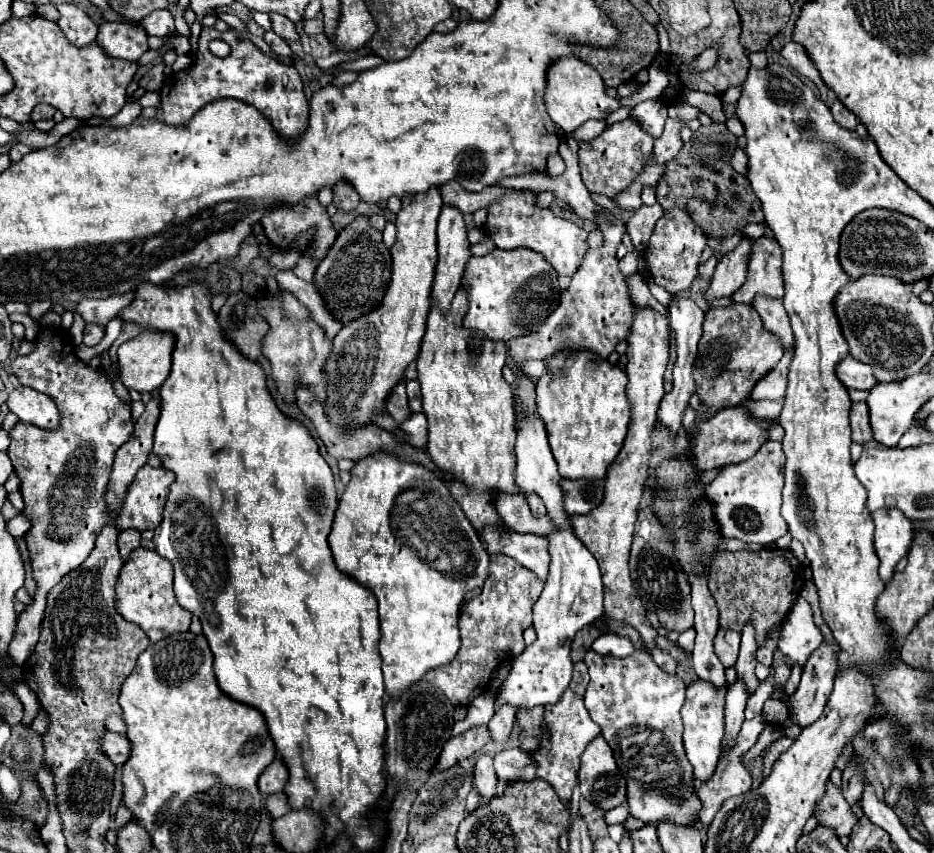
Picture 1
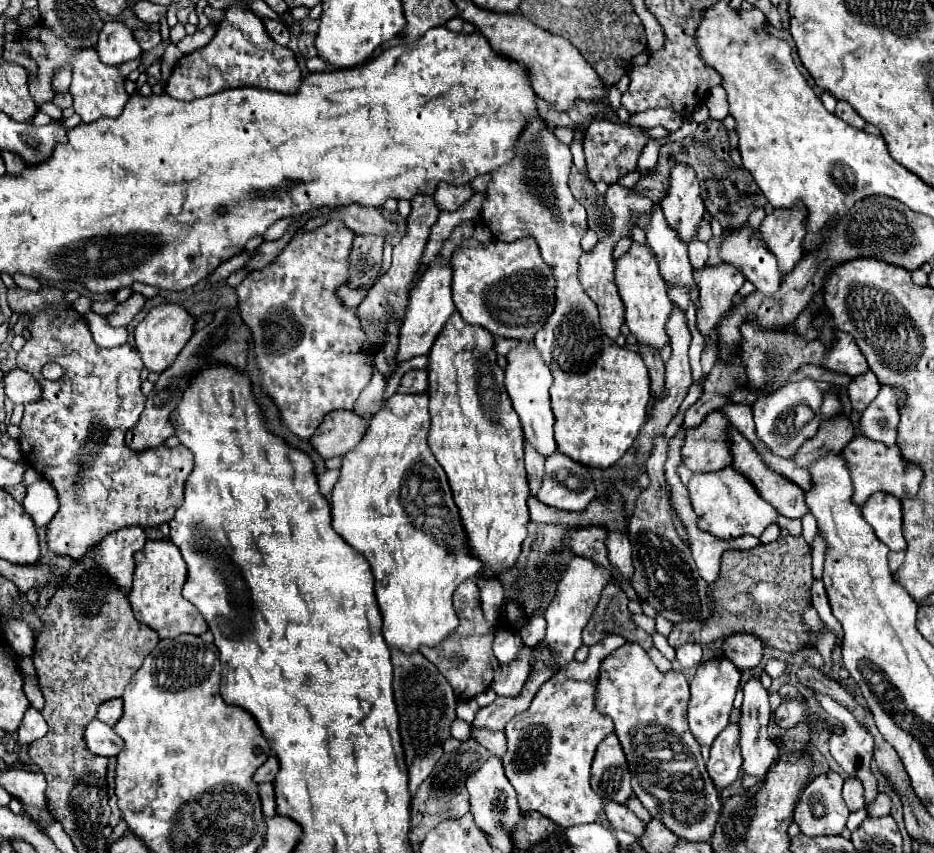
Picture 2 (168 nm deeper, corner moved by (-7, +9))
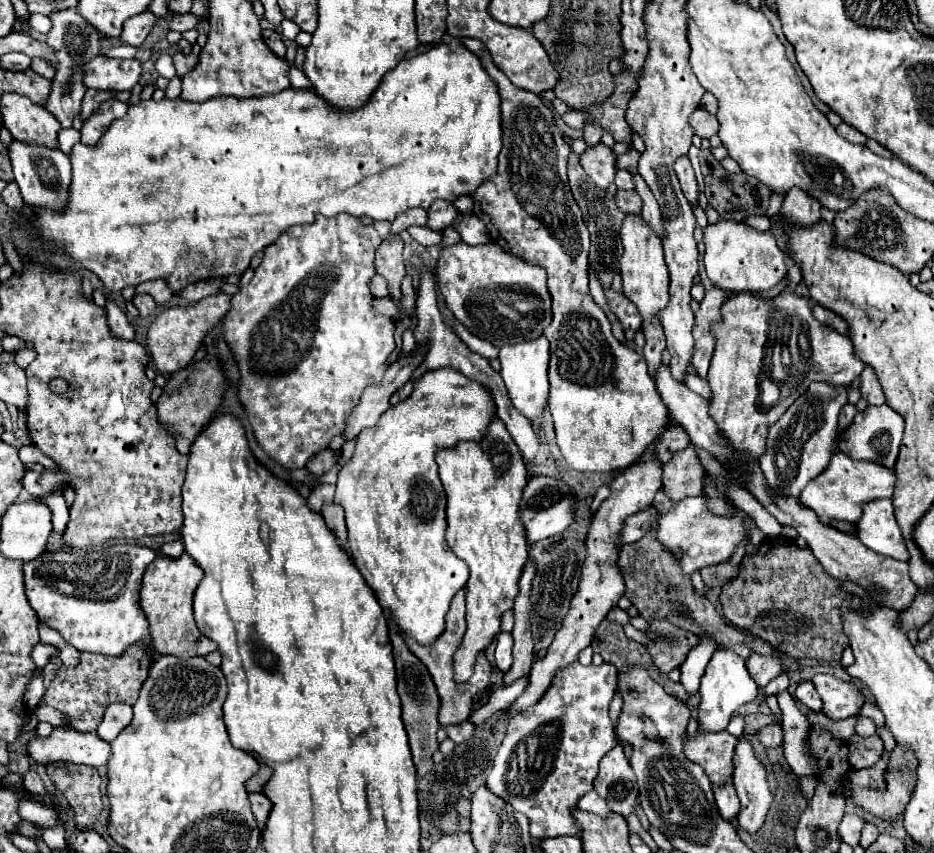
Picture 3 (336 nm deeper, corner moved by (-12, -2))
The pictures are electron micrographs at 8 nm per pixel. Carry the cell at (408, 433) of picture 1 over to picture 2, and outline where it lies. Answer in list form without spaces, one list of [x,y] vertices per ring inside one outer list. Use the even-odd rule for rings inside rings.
[[[393,394],[371,418],[363,440],[343,456],[341,476],[331,494],[331,514],[335,532],[353,546],[371,566],[375,596],[383,616],[383,636],[389,648],[419,652],[419,646],[435,646],[457,628],[451,594],[455,588],[481,572],[481,562],[465,548],[457,506],[451,498],[447,476],[427,446],[429,434],[429,394]]]

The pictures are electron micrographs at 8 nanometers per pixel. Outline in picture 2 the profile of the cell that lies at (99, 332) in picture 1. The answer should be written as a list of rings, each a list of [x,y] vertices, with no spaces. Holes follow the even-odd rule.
[[[133,292],[133,296],[131,296],[129,300],[125,300],[123,304],[119,304],[119,306],[115,308],[115,312],[113,312],[111,316],[107,316],[107,318],[109,318],[109,322],[111,322],[113,326],[127,326],[127,324],[133,320],[133,316],[135,316],[137,312],[141,312],[141,308],[145,306],[145,302],[147,302],[145,296]]]

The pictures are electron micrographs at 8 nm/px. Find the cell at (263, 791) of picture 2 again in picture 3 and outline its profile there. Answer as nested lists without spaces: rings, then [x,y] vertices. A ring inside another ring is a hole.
[[[250,793],[248,799],[250,799],[250,803],[252,803],[252,811],[254,811],[254,817],[256,817],[260,829],[264,829],[266,819],[268,819],[268,815],[270,815],[270,811],[272,811],[270,799],[268,799],[264,793]]]

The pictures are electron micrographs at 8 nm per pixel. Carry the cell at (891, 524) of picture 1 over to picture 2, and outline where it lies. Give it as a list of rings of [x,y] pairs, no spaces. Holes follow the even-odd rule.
[[[875,492],[861,506],[865,522],[873,528],[875,536],[893,552],[905,550],[905,538],[901,534],[901,502],[885,492]]]

